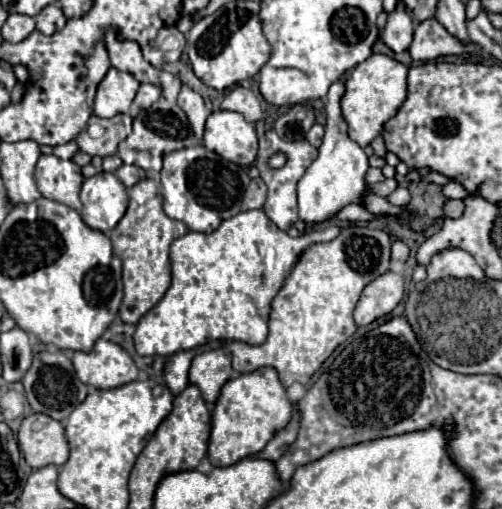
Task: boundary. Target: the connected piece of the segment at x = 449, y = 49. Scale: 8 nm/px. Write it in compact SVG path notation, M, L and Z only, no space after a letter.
M428 18L426 22L418 22L414 28L414 42L408 52L414 60L430 62L448 54L476 54L480 46L474 42L458 42L436 18Z

